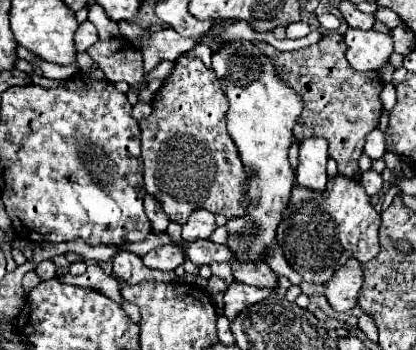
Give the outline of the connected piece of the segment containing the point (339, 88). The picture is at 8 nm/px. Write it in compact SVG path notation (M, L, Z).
M339 33L325 35L317 45L309 45L297 51L277 51L265 41L255 41L257 47L265 49L265 55L277 69L277 75L287 83L295 93L301 95L305 107L297 121L297 143L303 143L309 137L323 135L329 143L329 157L337 161L339 173L345 177L353 177L359 169L357 159L363 153L365 137L379 123L379 115L383 111L379 93L383 89L381 77L371 71L355 71L349 67L345 59L345 41Z

